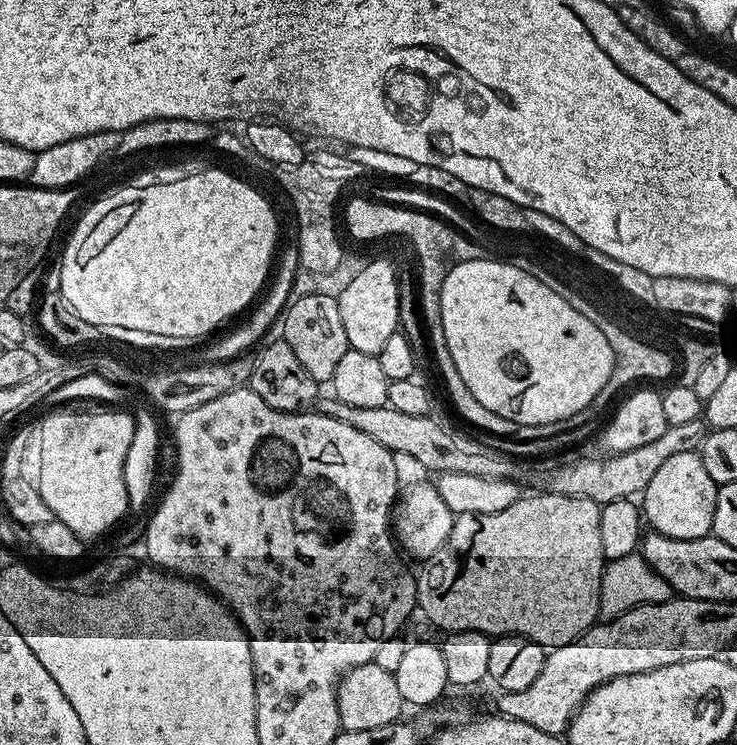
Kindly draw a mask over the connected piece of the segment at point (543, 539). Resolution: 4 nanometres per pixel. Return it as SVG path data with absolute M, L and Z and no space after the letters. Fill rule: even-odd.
M528 496L514 501L506 510L498 510L494 514L459 514L452 521L452 529L446 542L432 556L423 561L420 572L416 577L416 603L419 611L424 611L424 616L436 628L441 628L441 633L454 632L482 632L489 638L497 636L525 636L541 644L545 650L551 650L569 644L583 636L593 624L597 623L600 616L600 583L604 577L606 561L602 550L602 534L600 533L601 505L595 504L586 498L573 496Z

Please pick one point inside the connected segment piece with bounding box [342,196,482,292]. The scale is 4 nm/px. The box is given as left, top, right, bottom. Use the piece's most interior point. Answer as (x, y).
(438, 249)

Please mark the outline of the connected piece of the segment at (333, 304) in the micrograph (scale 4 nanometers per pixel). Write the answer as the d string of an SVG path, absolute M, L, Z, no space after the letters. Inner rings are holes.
M308 292L305 296L298 296L283 313L282 338L290 346L290 350L294 350L295 357L306 374L310 374L310 378L318 382L331 381L334 370L338 370L338 362L342 362L342 354L350 350L346 326L342 326L342 314L338 310L338 299L335 295L327 296L324 292Z

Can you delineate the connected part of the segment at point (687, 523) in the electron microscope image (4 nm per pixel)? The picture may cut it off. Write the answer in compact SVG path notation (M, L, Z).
M696 452L674 454L674 458L668 459L644 487L643 519L651 531L661 532L675 540L693 540L709 535L712 531L717 487L714 478L706 474L702 458Z

